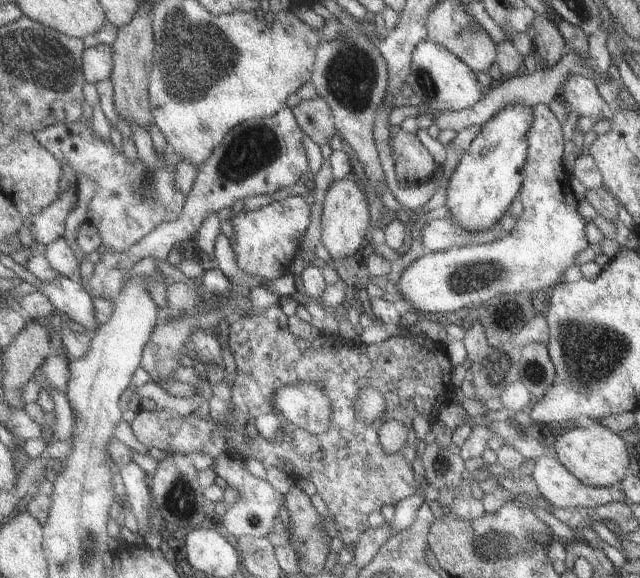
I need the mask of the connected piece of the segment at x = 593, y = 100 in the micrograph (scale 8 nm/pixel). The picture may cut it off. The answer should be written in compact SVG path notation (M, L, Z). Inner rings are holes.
M571 75L562 82L561 100L567 104L569 111L576 110L582 116L605 116L610 119L615 107L603 100L597 91L597 84L590 78Z

